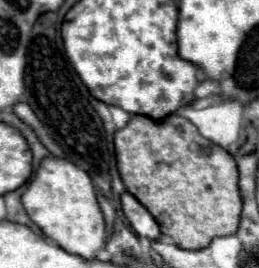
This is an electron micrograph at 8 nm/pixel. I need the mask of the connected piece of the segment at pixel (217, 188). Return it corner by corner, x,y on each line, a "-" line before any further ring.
176,114
154,122
148,116
134,116
126,128
118,130
114,136
116,160
122,182
126,190
156,218
162,236
172,238
172,242
186,250
206,248
216,236
230,236
238,230
240,222
240,190
238,190
238,170
234,158
220,146
206,140
198,128

